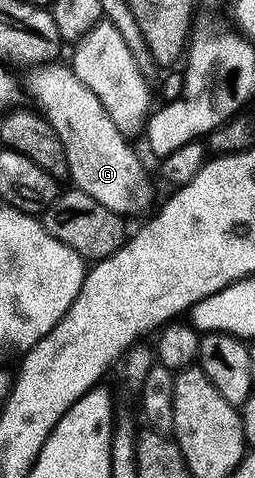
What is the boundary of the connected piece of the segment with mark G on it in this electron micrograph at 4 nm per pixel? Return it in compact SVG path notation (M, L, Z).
M51 62L39 67L30 77L24 80L24 88L38 99L37 107L46 121L60 134L60 142L64 142L64 154L68 154L69 179L74 180L73 187L77 191L88 194L100 202L100 206L108 206L108 210L117 212L123 218L130 218L133 212L142 212L154 200L154 188L146 177L146 168L140 157L134 153L131 141L118 129L116 122L108 118L108 110L100 106L100 98L76 78L73 67L62 65L62 62Z

